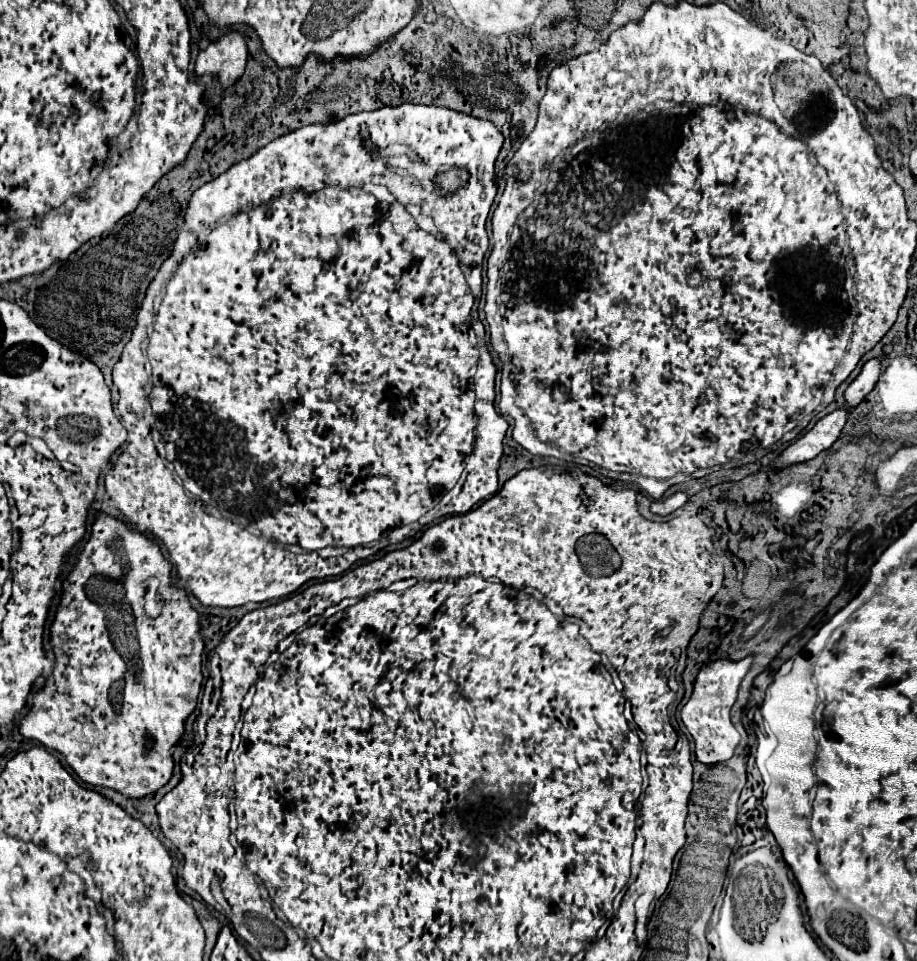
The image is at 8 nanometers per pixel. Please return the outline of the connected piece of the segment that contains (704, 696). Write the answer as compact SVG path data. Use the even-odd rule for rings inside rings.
M753 656L743 658L741 662L731 662L731 660L717 660L709 662L701 668L697 680L695 680L695 690L691 700L683 706L681 710L681 720L685 728L689 730L693 744L695 744L695 758L701 764L719 764L725 762L733 756L733 750L739 744L739 732L731 722L731 706L737 700L737 688L743 680L743 676L751 668Z

